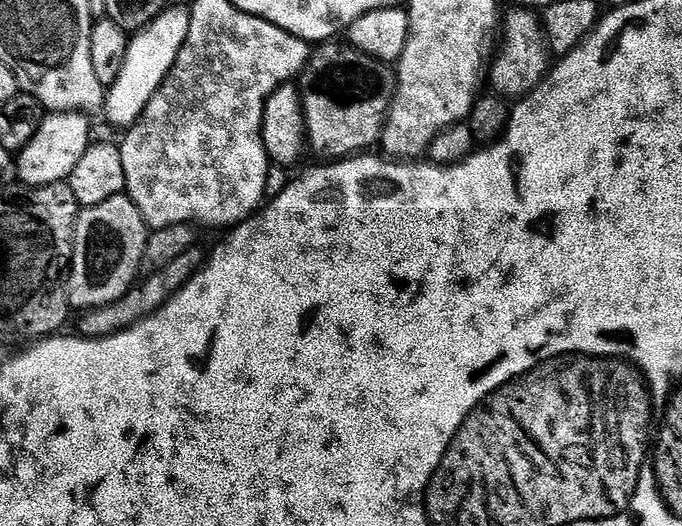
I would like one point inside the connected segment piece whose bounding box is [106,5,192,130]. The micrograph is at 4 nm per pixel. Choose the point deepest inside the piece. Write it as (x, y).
(151, 54)

